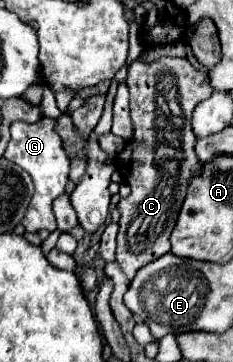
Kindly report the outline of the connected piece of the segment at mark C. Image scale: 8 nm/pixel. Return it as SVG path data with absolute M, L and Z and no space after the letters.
M162 56L156 62L134 60L126 78L130 90L132 140L118 152L120 174L130 186L130 196L120 200L120 232L116 262L132 280L138 268L170 252L170 234L180 214L192 176L200 176L200 162L194 154L196 136L192 132L192 112L196 104L212 94L208 76L194 70L186 58Z

